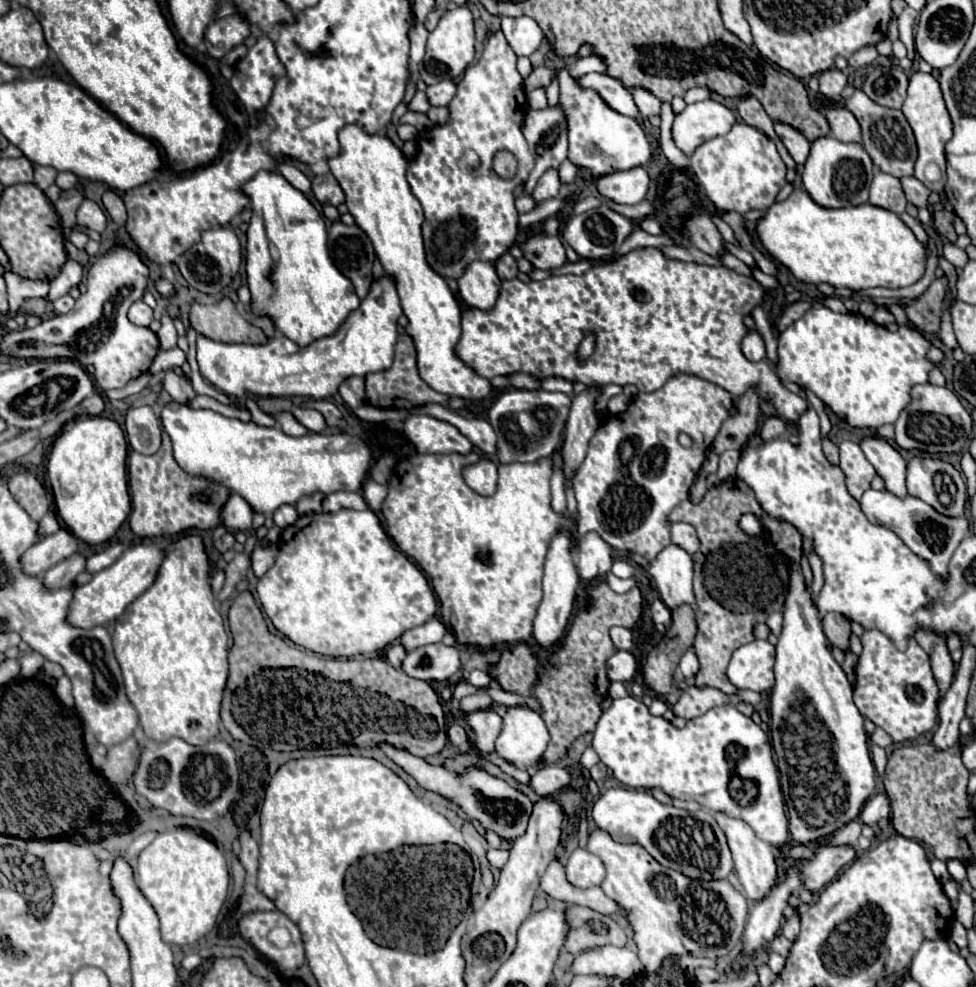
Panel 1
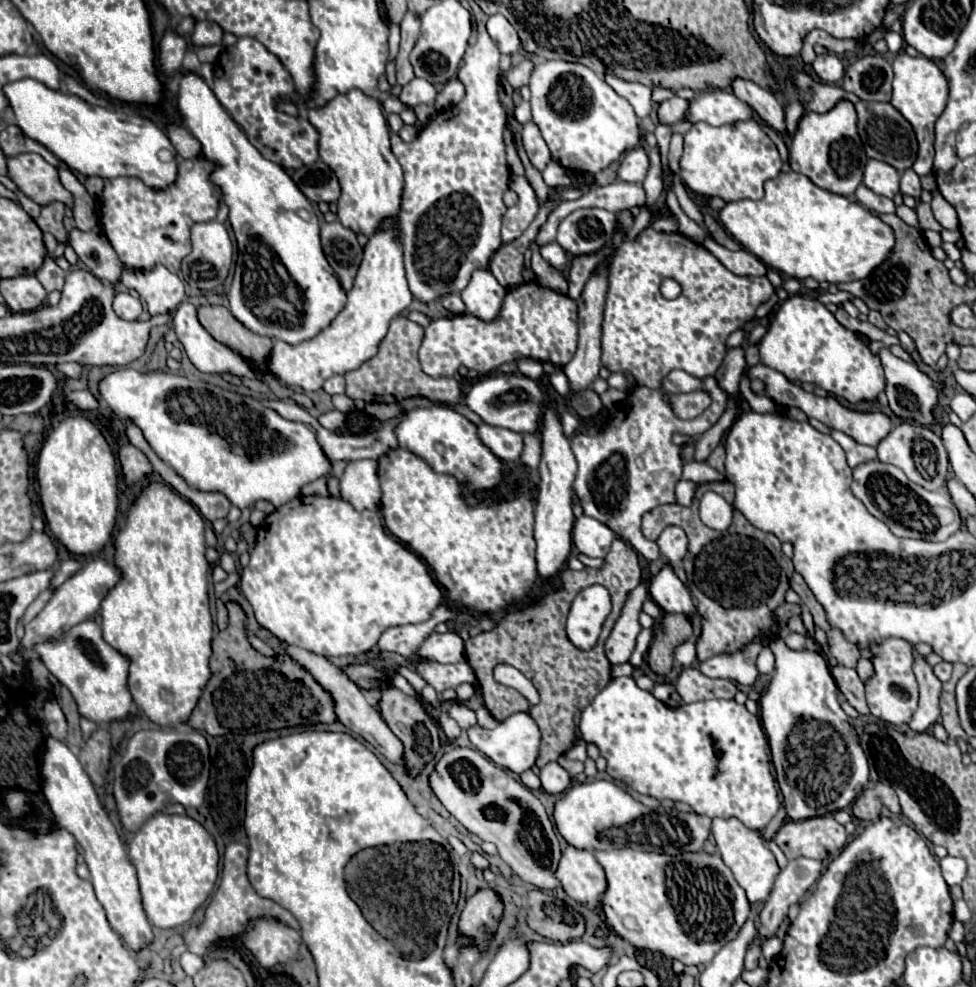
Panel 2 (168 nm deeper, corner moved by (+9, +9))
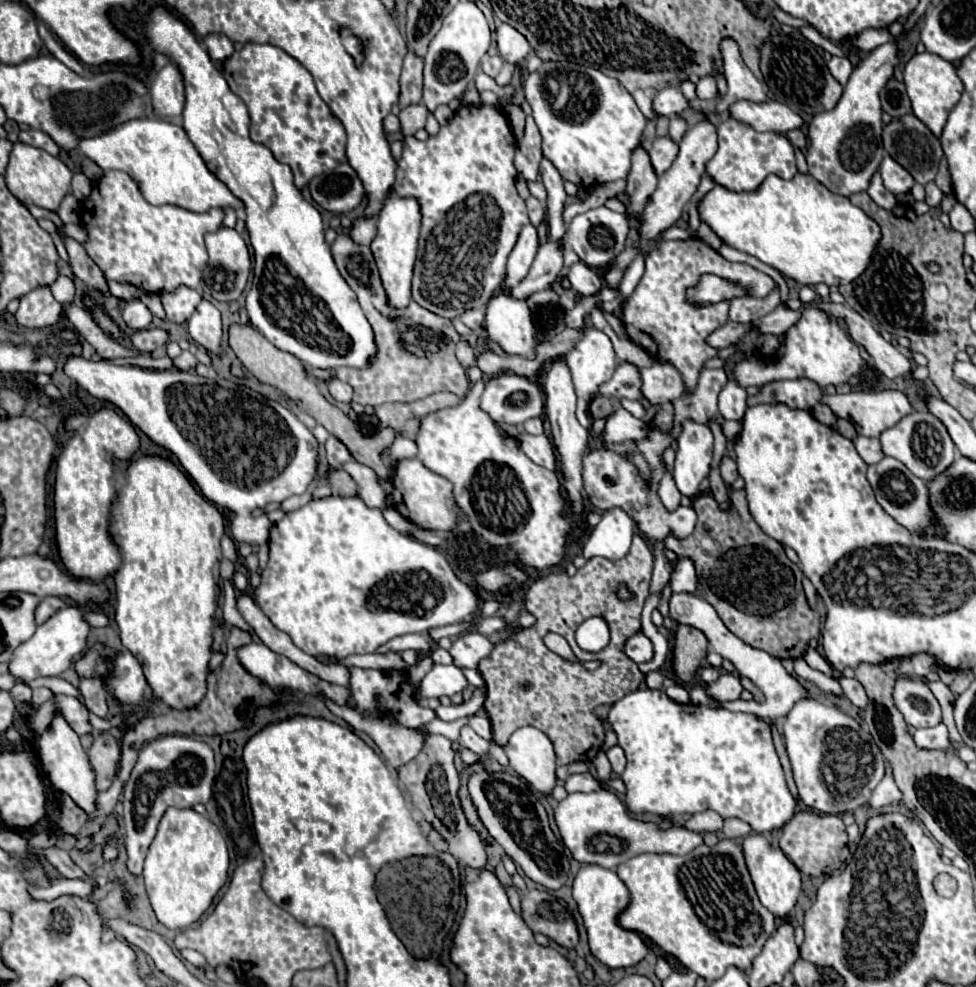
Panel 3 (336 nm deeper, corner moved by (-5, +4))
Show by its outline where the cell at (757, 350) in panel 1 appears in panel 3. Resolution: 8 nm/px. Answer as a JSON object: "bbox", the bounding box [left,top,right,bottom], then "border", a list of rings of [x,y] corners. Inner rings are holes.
{"bbox":[718,377,748,421],"border":[[[732,377],[732,379],[728,379],[728,383],[724,385],[724,389],[718,395],[718,409],[724,419],[740,421],[748,407],[746,401],[748,401],[746,389],[742,389],[742,385],[738,385],[738,381],[734,381],[734,377]]]}

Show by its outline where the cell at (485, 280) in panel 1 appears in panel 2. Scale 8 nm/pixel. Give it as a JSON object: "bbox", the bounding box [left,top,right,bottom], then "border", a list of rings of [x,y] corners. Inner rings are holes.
{"bbox":[460,270,506,322],"border":[[[476,270],[464,292],[460,292],[468,314],[480,318],[482,322],[494,322],[500,314],[506,290],[488,270]]]}

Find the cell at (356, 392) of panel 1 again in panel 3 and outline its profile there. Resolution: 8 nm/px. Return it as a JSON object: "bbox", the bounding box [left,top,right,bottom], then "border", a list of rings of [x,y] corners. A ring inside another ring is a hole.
{"bbox":[328,379,352,403],"border":[[[332,379],[332,381],[328,383],[328,389],[330,389],[330,395],[332,395],[336,401],[344,401],[344,403],[350,403],[350,401],[352,401],[352,389],[350,389],[350,385],[346,385],[344,381]]]}

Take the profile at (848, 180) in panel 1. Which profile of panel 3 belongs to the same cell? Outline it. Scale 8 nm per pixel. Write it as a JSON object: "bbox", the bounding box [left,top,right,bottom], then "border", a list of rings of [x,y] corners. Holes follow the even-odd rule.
{"bbox":[806,41,898,197],"border":[[[890,41],[886,45],[876,47],[868,57],[860,61],[860,65],[852,71],[844,93],[838,105],[830,111],[822,111],[812,117],[808,125],[808,147],[806,161],[808,171],[814,179],[818,179],[824,187],[844,197],[852,193],[860,193],[868,189],[872,175],[878,171],[880,161],[884,157],[882,149],[882,107],[880,107],[880,89],[892,77],[892,69],[898,63],[896,45]],[[830,175],[842,177],[842,187],[836,189],[830,185]]]}

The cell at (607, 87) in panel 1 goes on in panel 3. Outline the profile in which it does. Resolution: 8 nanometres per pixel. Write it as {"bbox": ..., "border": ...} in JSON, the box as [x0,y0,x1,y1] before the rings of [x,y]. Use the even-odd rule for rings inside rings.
{"bbox":[652,87,688,117],"border":[[[676,87],[660,89],[660,91],[652,97],[652,111],[654,111],[658,117],[676,115],[676,113],[684,111],[686,107],[688,107],[688,101],[684,99],[684,95],[682,95]]]}

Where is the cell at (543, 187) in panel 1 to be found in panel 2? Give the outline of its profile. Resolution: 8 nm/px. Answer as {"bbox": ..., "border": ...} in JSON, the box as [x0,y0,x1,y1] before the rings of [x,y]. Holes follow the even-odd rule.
{"bbox":[502,176,540,244],"border":[[[510,176],[510,188],[518,194],[520,200],[516,206],[508,208],[508,212],[504,214],[502,244],[510,244],[512,240],[516,240],[530,226],[530,222],[536,216],[536,208],[540,206],[526,176]]]}

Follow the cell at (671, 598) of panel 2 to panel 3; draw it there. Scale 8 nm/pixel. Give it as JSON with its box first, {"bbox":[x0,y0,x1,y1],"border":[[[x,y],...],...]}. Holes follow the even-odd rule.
{"bbox":[670,593,806,719],"border":[[[672,593],[672,597],[670,597],[670,619],[700,629],[706,635],[706,639],[710,641],[710,649],[714,649],[716,653],[720,653],[724,659],[730,659],[734,663],[734,667],[744,677],[748,677],[756,687],[762,689],[762,693],[766,695],[766,701],[764,703],[750,703],[750,713],[754,713],[754,715],[758,715],[762,719],[780,719],[780,717],[786,717],[788,711],[792,709],[792,705],[798,699],[802,699],[802,695],[806,693],[802,689],[802,685],[792,675],[788,675],[784,671],[780,659],[768,655],[766,651],[754,649],[754,647],[742,643],[736,635],[732,635],[726,629],[726,625],[722,623],[722,619],[718,617],[716,609],[708,601],[704,601],[702,597],[694,595],[694,593]]]}

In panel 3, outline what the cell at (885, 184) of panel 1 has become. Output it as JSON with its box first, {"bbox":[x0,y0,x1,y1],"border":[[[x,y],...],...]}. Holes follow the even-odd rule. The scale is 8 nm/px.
{"bbox":[880,157,914,195],"border":[[[884,157],[880,163],[880,175],[884,181],[884,187],[894,193],[894,195],[904,195],[910,193],[912,185],[914,185],[914,177],[910,177],[910,173],[906,169],[902,169],[892,157]]]}

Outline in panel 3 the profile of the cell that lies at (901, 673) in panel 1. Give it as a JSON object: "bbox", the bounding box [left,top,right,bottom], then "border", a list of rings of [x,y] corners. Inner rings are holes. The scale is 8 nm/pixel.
{"bbox":[894,681,942,727],"border":[[[896,681],[894,705],[904,715],[904,721],[912,727],[934,727],[942,721],[940,705],[932,691],[916,681]]]}

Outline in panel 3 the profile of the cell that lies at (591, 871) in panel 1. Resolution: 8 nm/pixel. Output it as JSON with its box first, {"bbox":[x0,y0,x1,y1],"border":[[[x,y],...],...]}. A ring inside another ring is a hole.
{"bbox":[572,865,648,969],"border":[[[582,865],[578,875],[574,877],[572,891],[578,903],[578,909],[582,913],[584,925],[588,929],[590,951],[596,959],[600,959],[610,969],[616,969],[616,967],[636,965],[648,953],[648,947],[644,945],[642,937],[636,931],[624,929],[618,921],[620,913],[626,909],[630,901],[630,893],[628,893],[628,887],[616,875],[616,871],[604,869],[600,865]]]}

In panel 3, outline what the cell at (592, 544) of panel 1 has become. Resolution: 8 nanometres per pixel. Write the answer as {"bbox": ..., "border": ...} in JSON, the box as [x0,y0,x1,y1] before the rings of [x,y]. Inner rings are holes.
{"bbox":[584,509,634,561],"border":[[[610,509],[602,513],[600,523],[590,531],[584,541],[584,557],[606,557],[618,561],[626,557],[630,541],[634,537],[634,521],[622,509]]]}

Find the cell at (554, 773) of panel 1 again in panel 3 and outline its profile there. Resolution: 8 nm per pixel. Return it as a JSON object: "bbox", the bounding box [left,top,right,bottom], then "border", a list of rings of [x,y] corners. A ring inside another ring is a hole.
{"bbox":[564,773,600,793],"border":[[[578,773],[578,775],[570,775],[566,779],[564,789],[568,793],[590,793],[590,791],[600,789],[600,785],[598,785],[596,779],[592,779],[590,773]]]}

